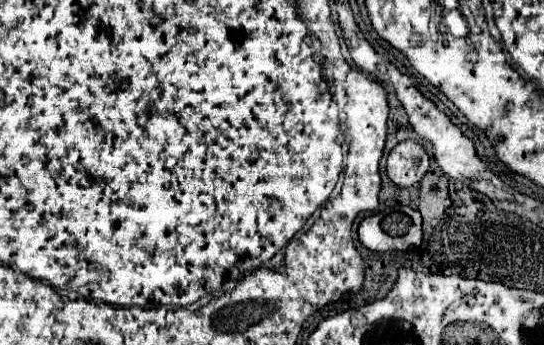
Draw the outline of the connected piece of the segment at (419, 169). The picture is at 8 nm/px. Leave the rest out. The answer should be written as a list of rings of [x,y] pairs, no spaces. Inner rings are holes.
[[[402,141],[390,151],[386,173],[394,185],[412,187],[420,183],[428,167],[430,167],[430,161],[424,147],[414,141]]]

